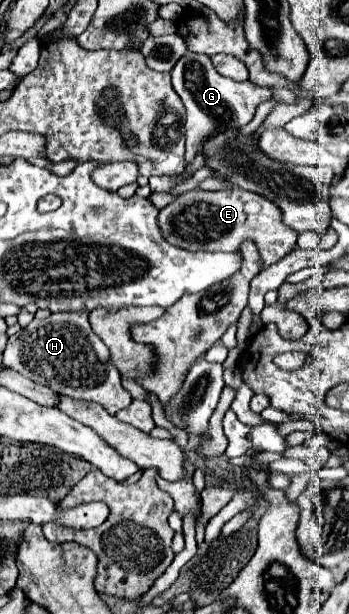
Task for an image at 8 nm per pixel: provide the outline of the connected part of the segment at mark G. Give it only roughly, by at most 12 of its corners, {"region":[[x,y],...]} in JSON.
{"region":[[187,51],[173,89],[187,111],[191,163],[201,143],[247,125],[271,91],[217,73]]}

